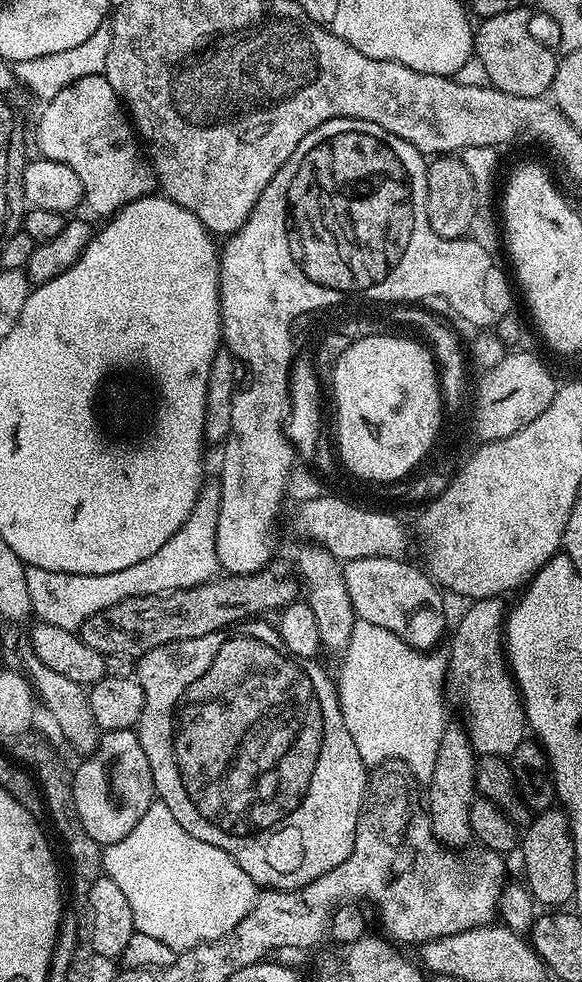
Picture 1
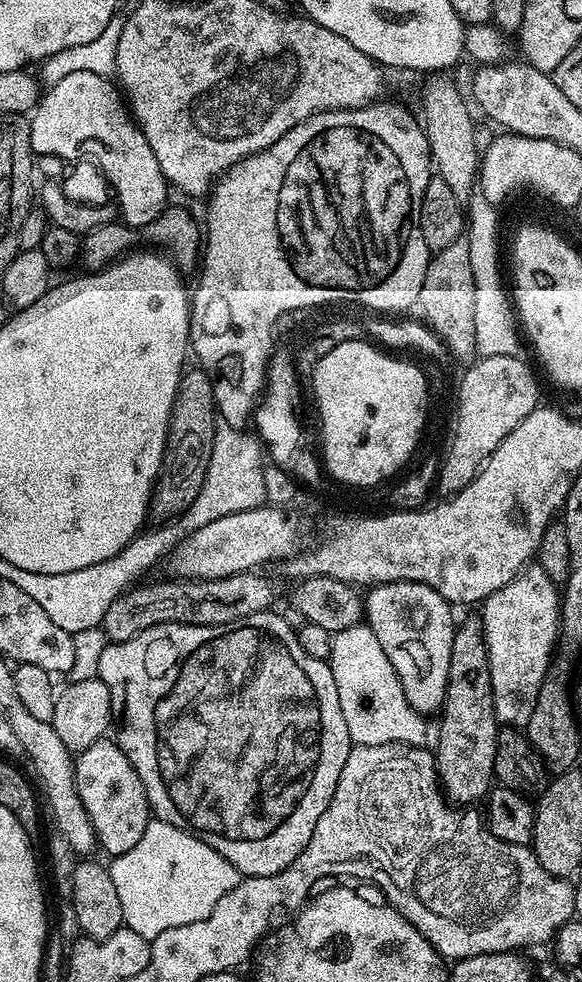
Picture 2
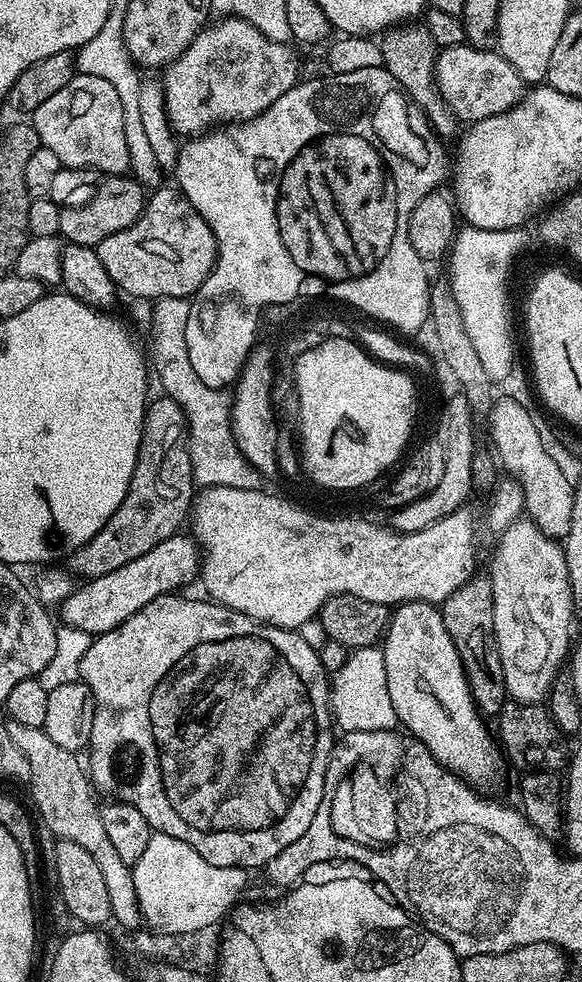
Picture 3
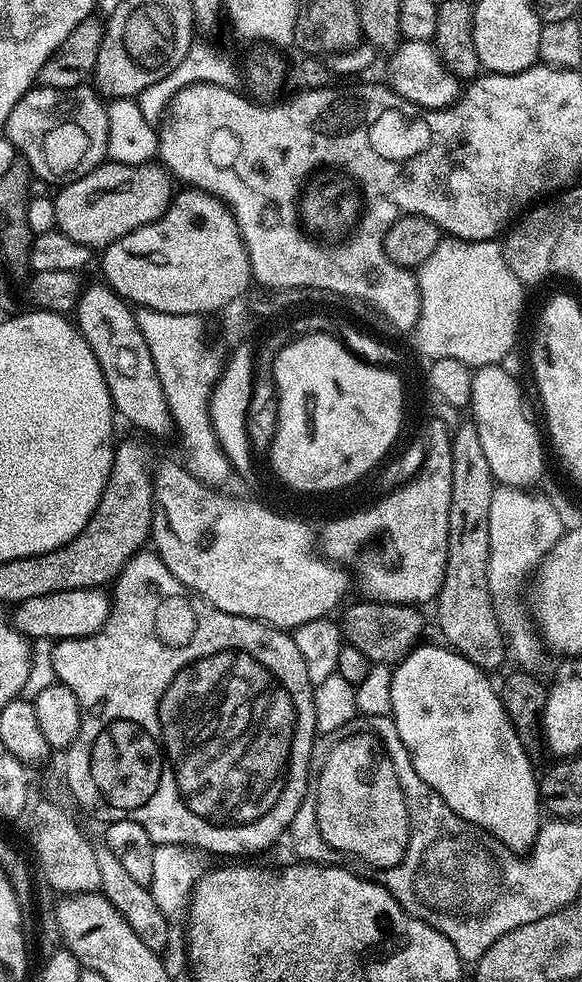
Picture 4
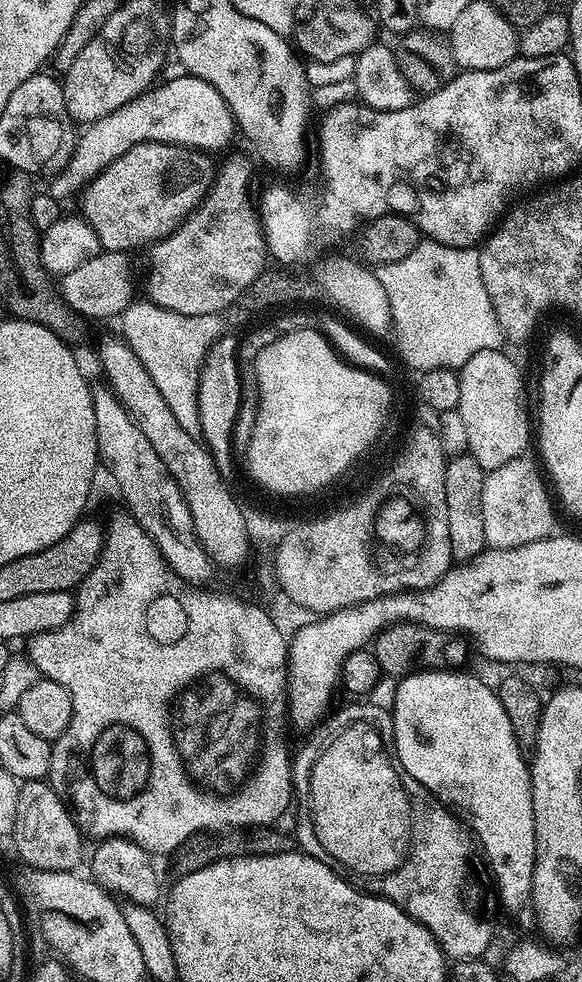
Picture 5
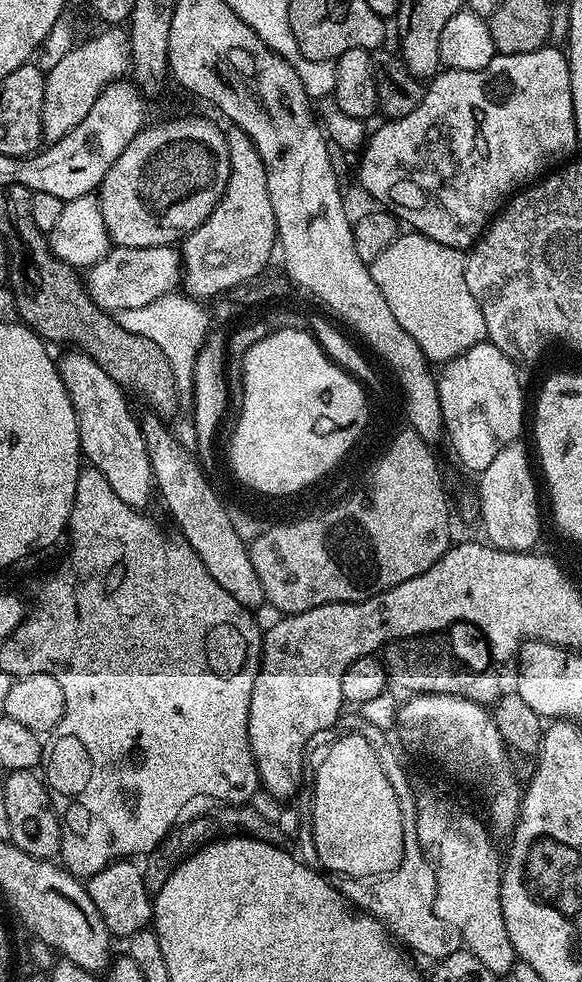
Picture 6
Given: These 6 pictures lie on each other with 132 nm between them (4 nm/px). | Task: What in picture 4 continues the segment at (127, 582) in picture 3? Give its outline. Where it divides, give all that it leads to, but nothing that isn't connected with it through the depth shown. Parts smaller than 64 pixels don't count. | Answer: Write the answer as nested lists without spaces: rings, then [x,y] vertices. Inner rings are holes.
[[[87,588],[66,590],[62,594],[42,594],[42,598],[26,598],[26,602],[15,605],[11,618],[16,629],[26,637],[59,642],[93,636],[106,622],[111,611],[112,602],[104,588]]]

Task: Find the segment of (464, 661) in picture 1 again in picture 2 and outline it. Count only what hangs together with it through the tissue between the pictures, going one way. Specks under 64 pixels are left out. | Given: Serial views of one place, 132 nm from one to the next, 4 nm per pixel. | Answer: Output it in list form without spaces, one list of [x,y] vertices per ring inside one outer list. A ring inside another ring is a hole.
[[[539,566],[523,568],[510,583],[502,586],[502,590],[494,590],[494,594],[490,594],[482,602],[484,612],[479,613],[479,618],[484,624],[494,710],[497,721],[501,725],[517,730],[523,729],[530,722],[530,714],[534,714],[534,706],[538,702],[538,690],[545,678],[550,675],[548,663],[552,660],[552,648],[554,652],[558,644],[561,603],[562,592],[557,581],[550,579],[546,570]]]

